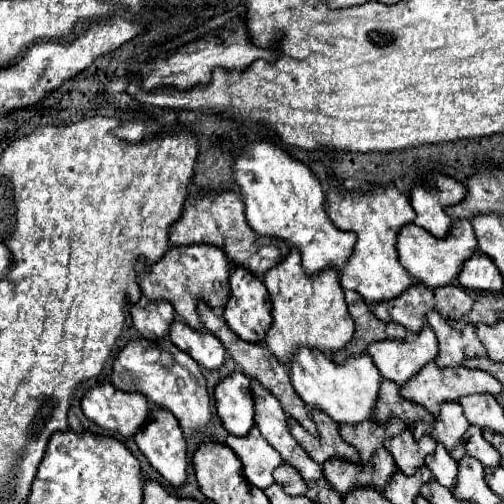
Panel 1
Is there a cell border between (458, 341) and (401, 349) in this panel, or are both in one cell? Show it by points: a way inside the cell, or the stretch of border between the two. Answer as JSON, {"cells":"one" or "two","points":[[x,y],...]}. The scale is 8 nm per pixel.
{"cells":"two","points":[[426,325],[429,325],[433,329],[433,332],[435,333],[435,336],[438,340],[438,354],[437,359],[435,361]]}

